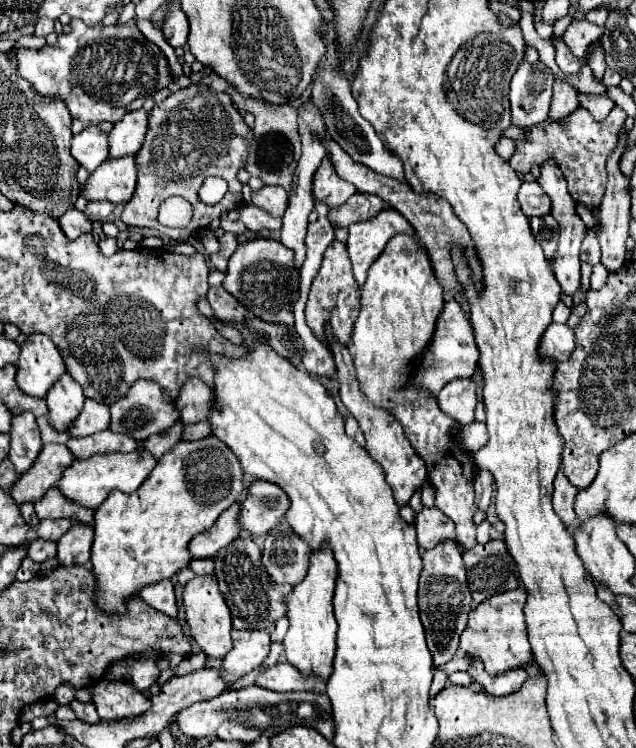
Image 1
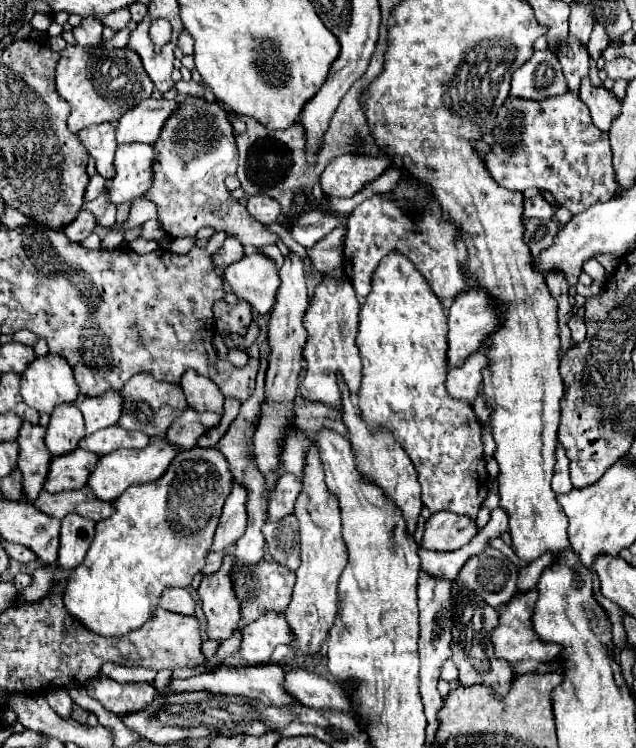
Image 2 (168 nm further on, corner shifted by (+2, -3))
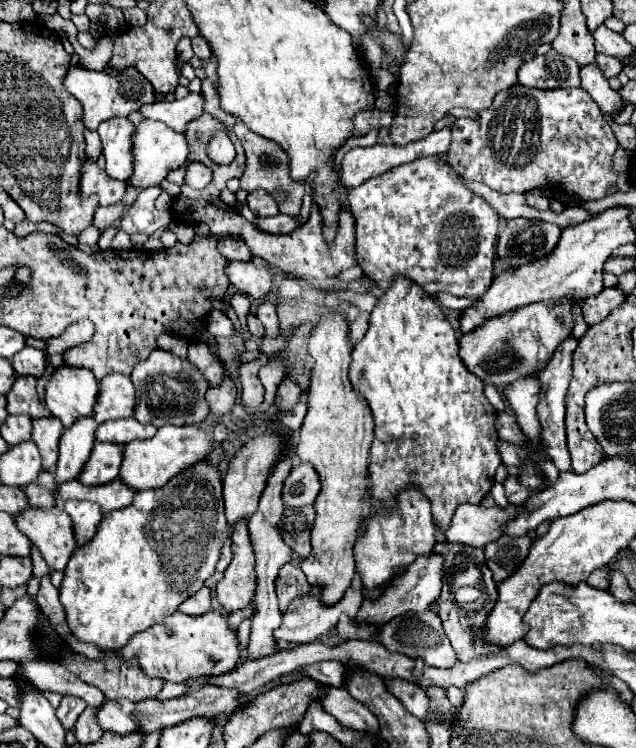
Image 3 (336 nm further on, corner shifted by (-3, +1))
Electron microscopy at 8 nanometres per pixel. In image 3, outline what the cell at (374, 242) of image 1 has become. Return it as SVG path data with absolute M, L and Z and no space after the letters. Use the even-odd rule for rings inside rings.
M444 156L414 160L362 182L348 192L348 206L356 220L356 262L378 288L388 290L396 274L408 276L434 298L440 292L478 298L490 288L500 216L486 200L458 182L456 172L444 164Z

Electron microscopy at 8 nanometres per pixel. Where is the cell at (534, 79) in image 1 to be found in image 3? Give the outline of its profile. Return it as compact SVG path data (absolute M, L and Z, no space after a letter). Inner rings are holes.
M550 50L546 54L534 56L530 62L522 64L518 70L518 82L526 88L564 88L564 86L580 86L578 64L568 56Z

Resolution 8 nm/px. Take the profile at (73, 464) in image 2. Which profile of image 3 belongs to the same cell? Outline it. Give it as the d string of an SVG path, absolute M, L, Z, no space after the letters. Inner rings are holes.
M94 444L86 466L78 480L86 486L100 486L118 476L118 464L122 462L124 444Z

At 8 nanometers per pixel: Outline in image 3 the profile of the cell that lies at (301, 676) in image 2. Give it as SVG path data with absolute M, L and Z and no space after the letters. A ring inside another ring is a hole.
M322 688L320 702L328 714L332 714L342 726L352 730L378 732L378 718L358 700L354 700L346 688Z

